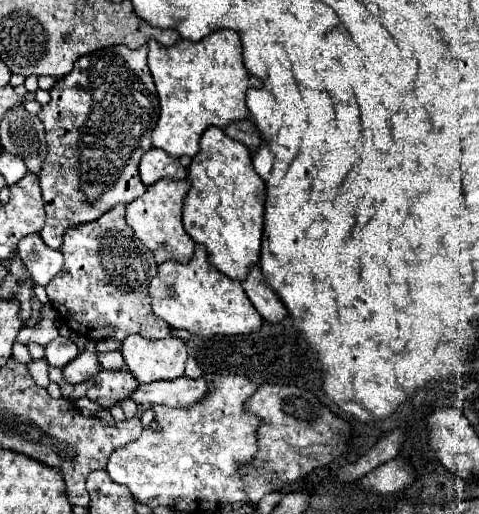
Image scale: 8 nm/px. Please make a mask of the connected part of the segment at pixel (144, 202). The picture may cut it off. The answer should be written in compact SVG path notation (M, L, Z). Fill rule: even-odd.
M158 181L154 185L146 187L146 193L142 197L138 197L130 205L126 205L128 225L140 237L140 241L154 253L158 265L166 263L166 261L186 263L188 257L194 253L196 243L186 235L186 231L182 227L182 203L184 203L188 191L190 191L188 181Z

